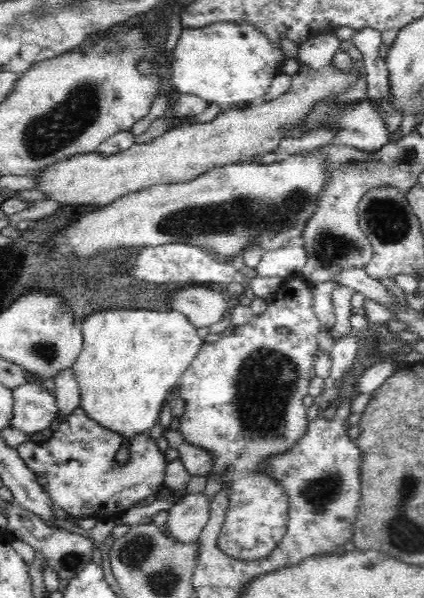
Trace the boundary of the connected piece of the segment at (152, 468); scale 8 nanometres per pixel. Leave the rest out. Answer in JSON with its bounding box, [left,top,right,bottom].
[16,407,168,520]

